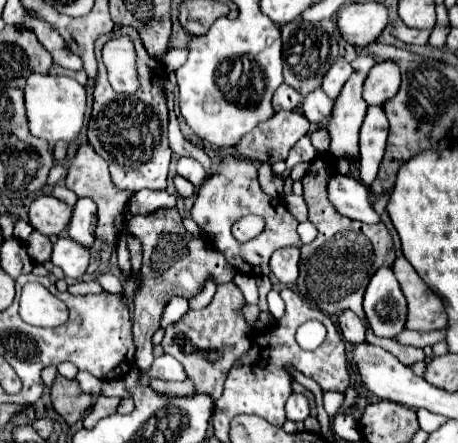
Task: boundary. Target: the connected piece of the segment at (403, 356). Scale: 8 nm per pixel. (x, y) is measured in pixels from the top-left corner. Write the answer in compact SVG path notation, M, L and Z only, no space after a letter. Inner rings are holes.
M371 330L371 338L367 338L367 342L373 344L373 346L383 348L383 350L387 350L387 352L391 352L391 354L393 354L401 364L405 364L405 366L411 366L411 364L415 364L415 362L419 362L419 360L425 358L425 354L423 354L421 348L403 346L403 344L399 344L399 342L393 340L393 338L379 338L379 336L373 334L373 330Z

